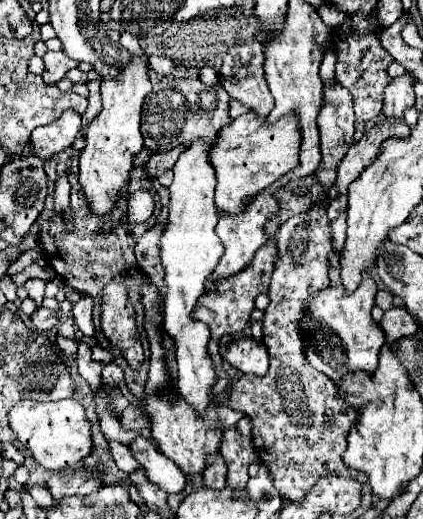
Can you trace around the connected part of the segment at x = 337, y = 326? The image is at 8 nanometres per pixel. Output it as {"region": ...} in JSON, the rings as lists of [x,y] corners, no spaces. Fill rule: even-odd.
{"region":[[[329,253],[329,287],[319,291],[313,299],[303,305],[303,315],[297,321],[299,331],[305,333],[303,351],[309,365],[317,371],[325,373],[329,379],[341,379],[347,373],[363,369],[373,373],[377,369],[379,351],[385,343],[385,335],[381,327],[371,317],[371,309],[375,305],[377,283],[371,279],[367,271],[363,271],[363,279],[353,293],[347,293],[341,283],[341,265],[339,255]]]}

